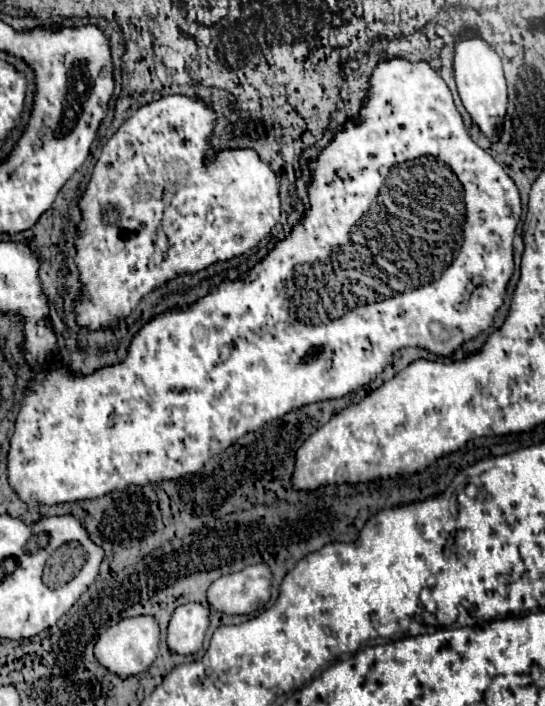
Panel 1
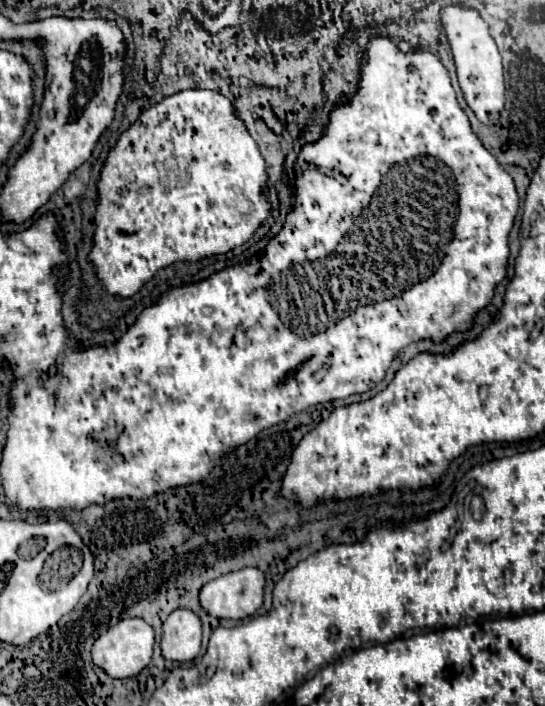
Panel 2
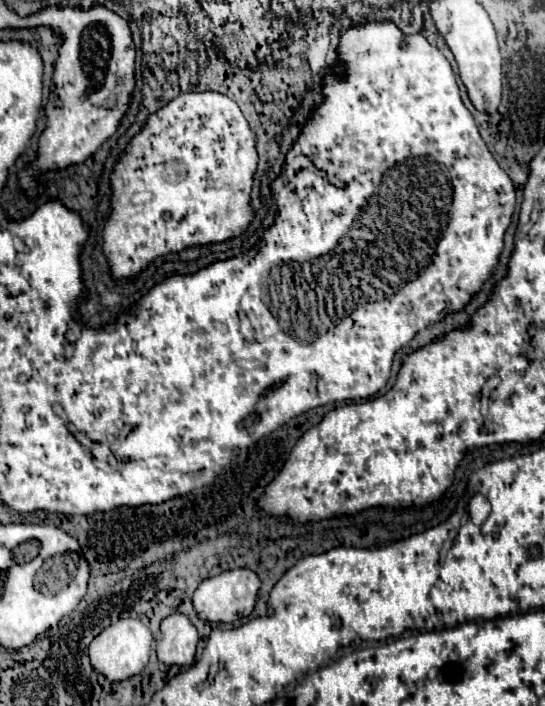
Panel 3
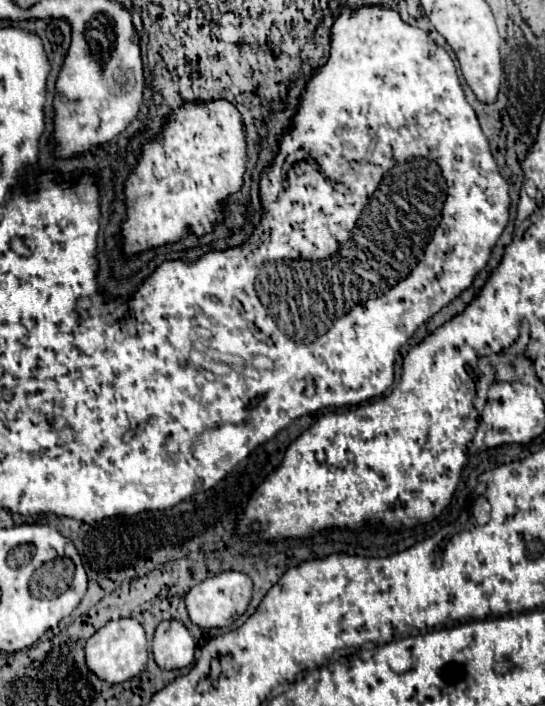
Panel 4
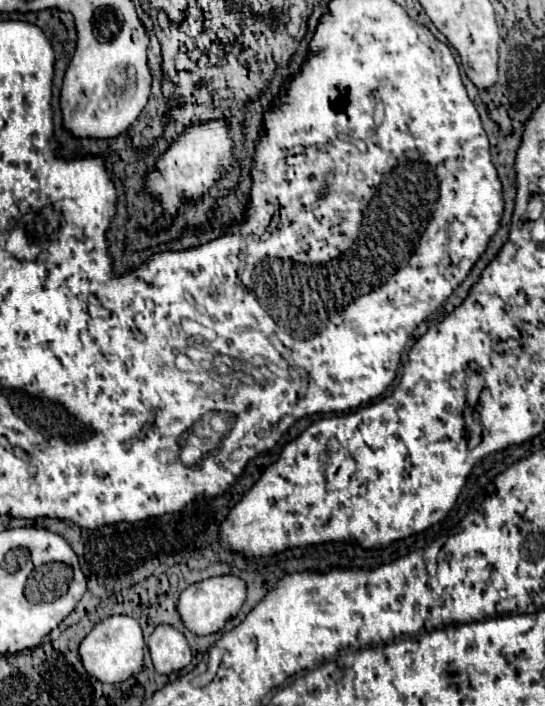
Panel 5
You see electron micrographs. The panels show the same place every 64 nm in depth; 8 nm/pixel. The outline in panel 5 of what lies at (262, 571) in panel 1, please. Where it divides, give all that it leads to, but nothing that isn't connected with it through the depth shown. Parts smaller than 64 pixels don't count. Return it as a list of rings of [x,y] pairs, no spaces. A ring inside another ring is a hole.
[[[218,576],[218,578],[208,578],[196,584],[190,584],[184,592],[178,596],[176,610],[180,614],[182,624],[194,632],[196,636],[208,636],[224,628],[224,624],[234,618],[240,610],[240,606],[246,600],[246,584],[236,578],[236,576]]]

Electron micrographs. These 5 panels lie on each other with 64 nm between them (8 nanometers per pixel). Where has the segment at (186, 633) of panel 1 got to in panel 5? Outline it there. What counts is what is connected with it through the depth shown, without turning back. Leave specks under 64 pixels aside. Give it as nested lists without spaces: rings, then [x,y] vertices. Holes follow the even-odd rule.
[[[156,626],[148,640],[148,650],[158,674],[182,670],[192,660],[192,652],[184,634],[172,626]]]

